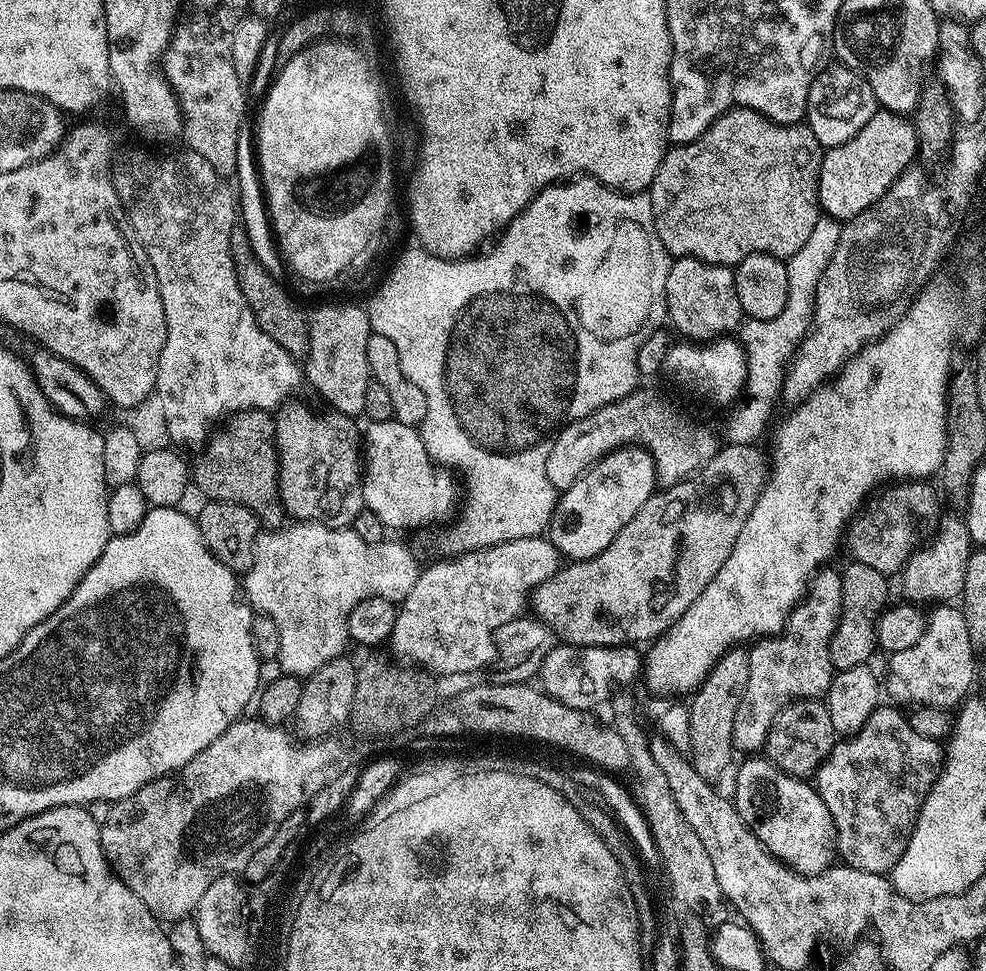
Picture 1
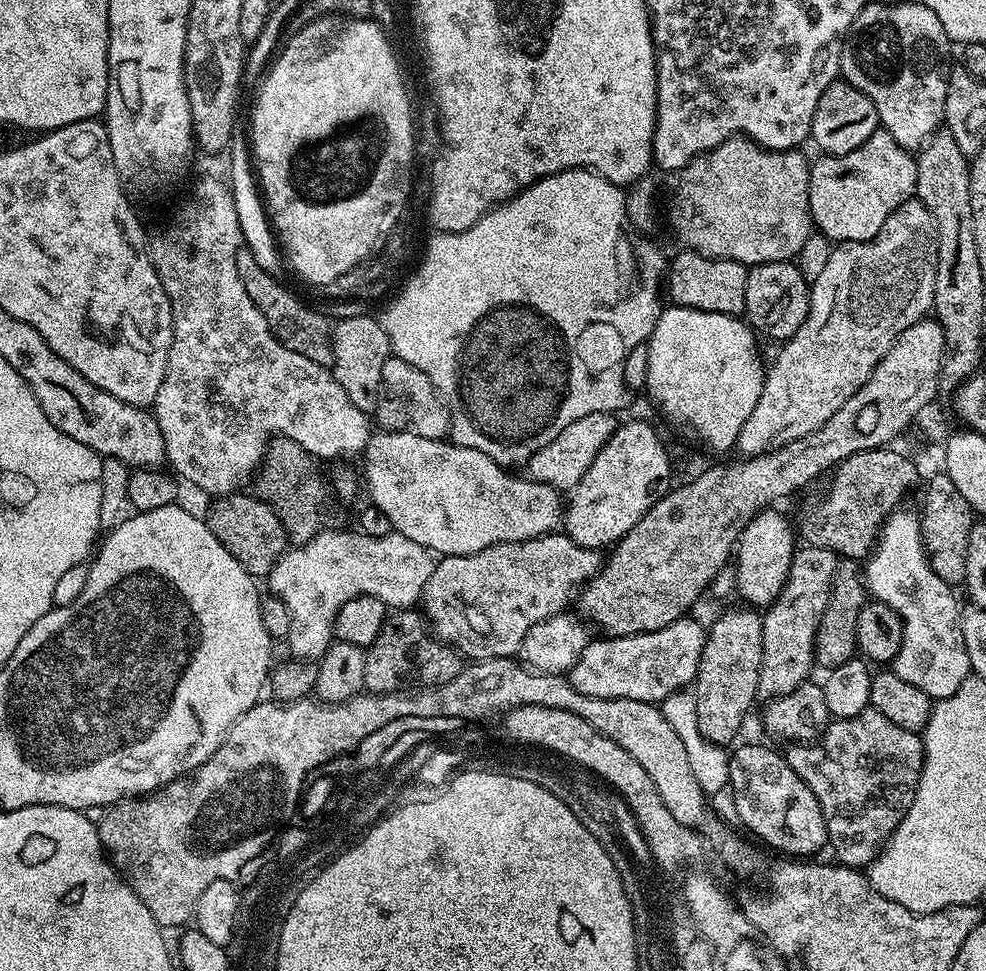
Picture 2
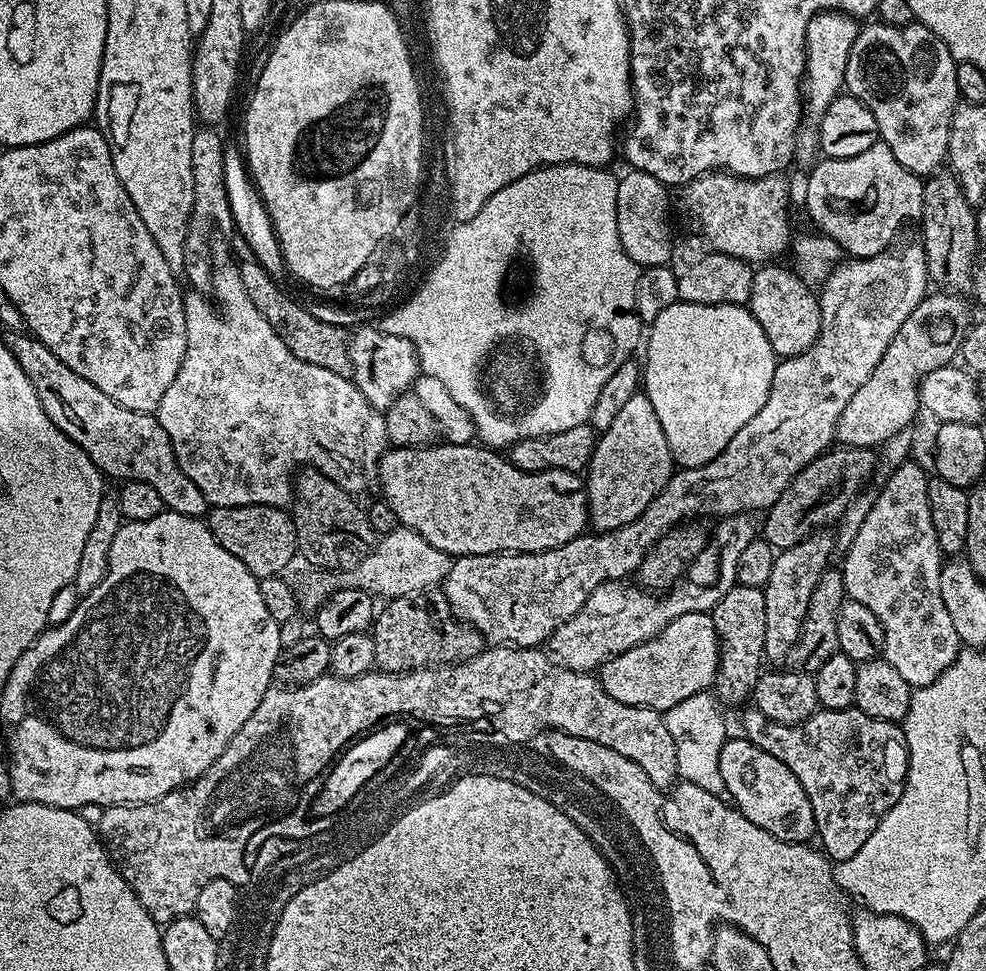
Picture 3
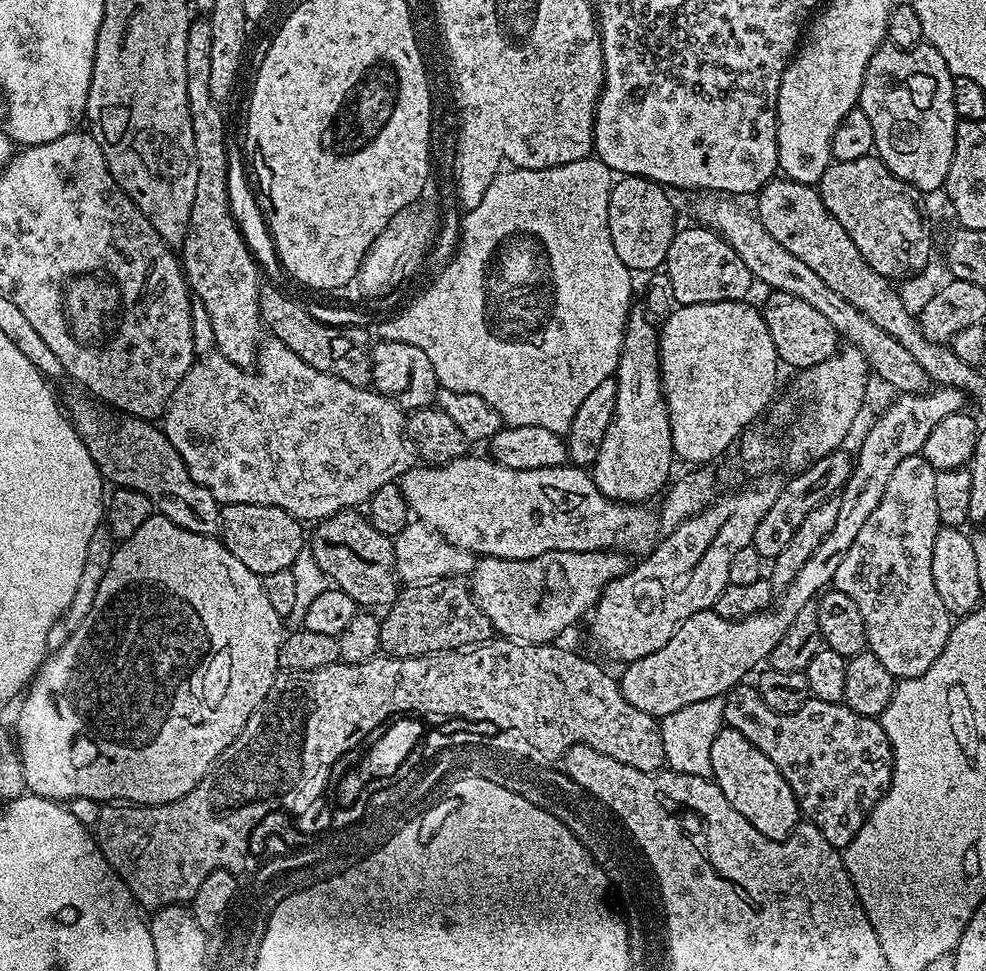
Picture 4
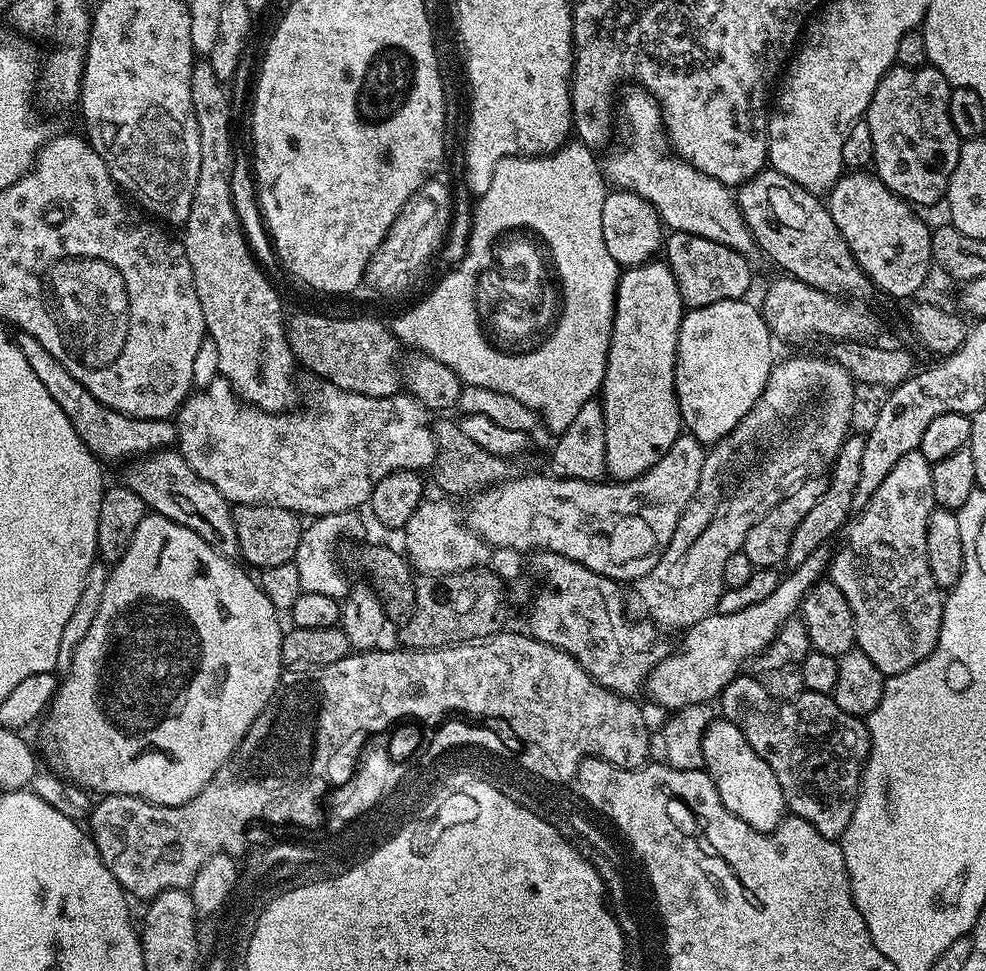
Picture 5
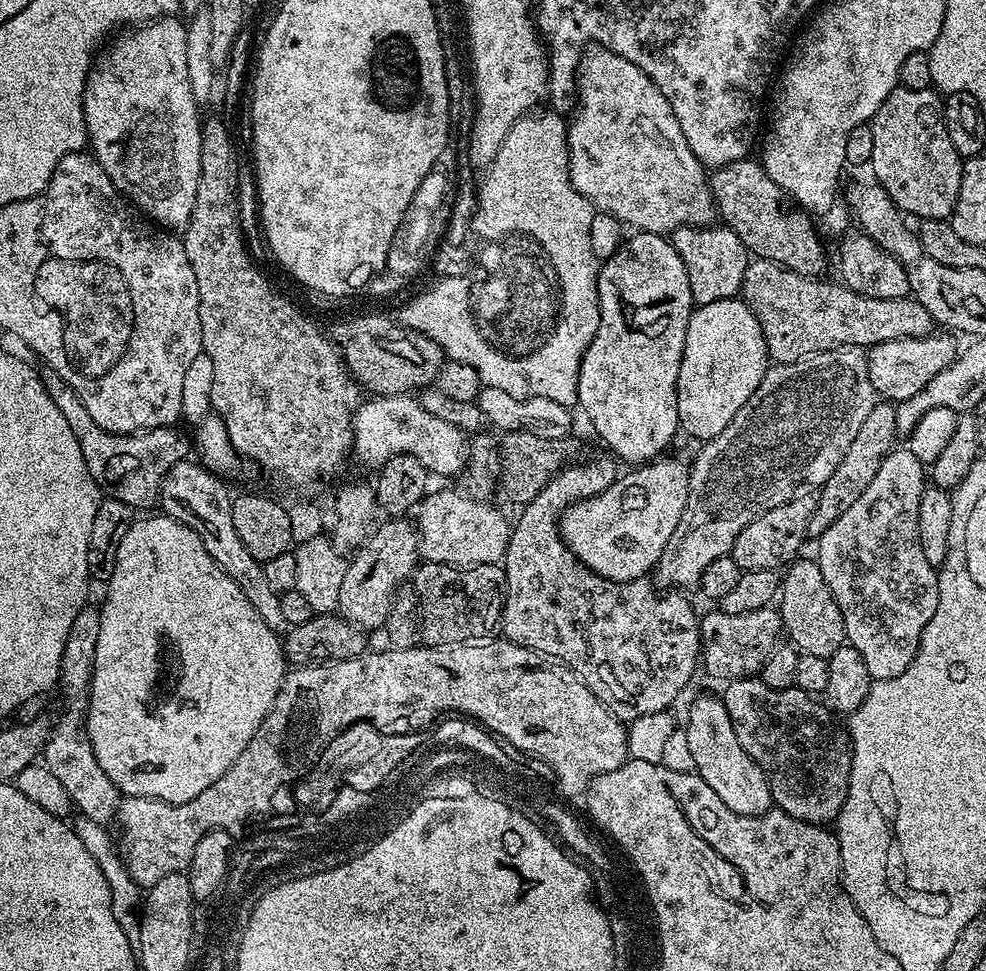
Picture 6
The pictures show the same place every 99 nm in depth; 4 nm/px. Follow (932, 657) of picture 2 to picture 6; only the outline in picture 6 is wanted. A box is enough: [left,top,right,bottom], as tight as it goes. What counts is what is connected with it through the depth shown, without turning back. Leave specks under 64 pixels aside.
[814,446,938,681]

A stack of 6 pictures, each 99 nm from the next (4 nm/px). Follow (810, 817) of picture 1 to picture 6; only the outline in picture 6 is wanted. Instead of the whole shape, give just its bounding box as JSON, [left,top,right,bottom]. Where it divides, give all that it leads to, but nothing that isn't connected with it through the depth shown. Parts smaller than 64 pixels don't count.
[682,695,773,816]

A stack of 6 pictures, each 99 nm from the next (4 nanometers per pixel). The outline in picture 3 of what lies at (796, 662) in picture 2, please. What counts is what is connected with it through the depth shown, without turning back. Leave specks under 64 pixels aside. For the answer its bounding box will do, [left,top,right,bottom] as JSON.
[763,530,836,666]

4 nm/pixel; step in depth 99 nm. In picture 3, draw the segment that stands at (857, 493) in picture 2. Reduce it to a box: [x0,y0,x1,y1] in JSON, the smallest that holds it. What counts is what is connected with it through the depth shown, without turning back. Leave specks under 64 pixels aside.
[762,446,878,550]

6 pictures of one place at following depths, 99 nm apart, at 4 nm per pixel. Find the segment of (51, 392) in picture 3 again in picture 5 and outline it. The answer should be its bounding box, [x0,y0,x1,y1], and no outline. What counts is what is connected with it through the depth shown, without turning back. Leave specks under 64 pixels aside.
[123,450,240,558]

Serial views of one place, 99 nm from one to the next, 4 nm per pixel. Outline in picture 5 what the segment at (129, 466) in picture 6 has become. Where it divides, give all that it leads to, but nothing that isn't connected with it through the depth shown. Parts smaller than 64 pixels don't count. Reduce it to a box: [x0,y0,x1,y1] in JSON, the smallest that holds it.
[14,331,176,462]

